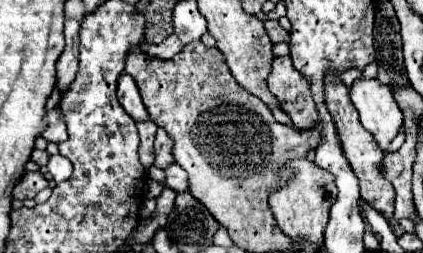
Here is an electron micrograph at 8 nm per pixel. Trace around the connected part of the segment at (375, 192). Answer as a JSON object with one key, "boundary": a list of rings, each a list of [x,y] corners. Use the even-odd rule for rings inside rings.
{"boundary":[[[326,79],[326,107],[336,123],[338,135],[340,135],[340,143],[344,149],[344,155],[350,163],[350,167],[354,169],[358,183],[360,183],[360,195],[362,199],[374,207],[378,213],[382,213],[386,219],[394,217],[394,187],[390,181],[384,179],[382,169],[380,169],[380,161],[384,157],[382,149],[378,147],[378,143],[374,143],[374,137],[362,127],[360,119],[358,119],[358,111],[352,107],[350,103],[350,95],[348,95],[348,87],[342,83],[342,79]]]}

